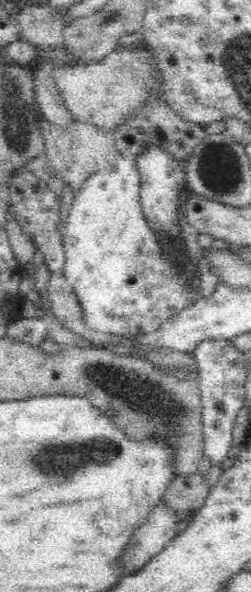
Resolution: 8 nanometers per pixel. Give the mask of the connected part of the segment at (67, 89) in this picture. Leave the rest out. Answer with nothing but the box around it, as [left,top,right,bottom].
[48,46,162,129]

